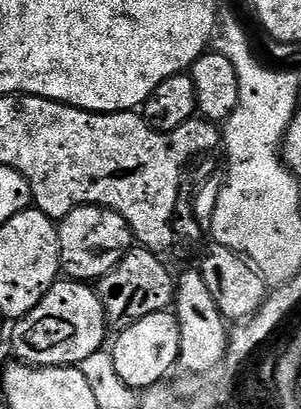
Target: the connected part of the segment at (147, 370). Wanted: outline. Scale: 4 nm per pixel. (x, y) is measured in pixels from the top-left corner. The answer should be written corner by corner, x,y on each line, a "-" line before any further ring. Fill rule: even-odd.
173,311
147,315
147,319
139,319
139,323
131,323
131,327
120,330
116,334
117,342
111,345
119,377
127,387
144,391
160,386
164,377
178,364
181,356
181,332
177,322
177,314

